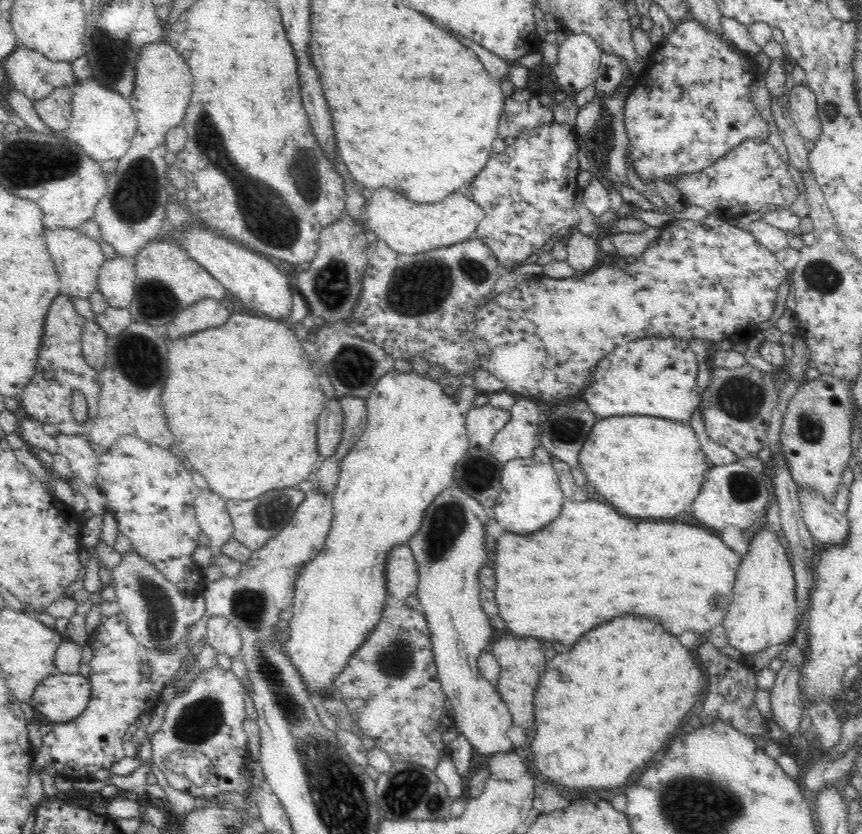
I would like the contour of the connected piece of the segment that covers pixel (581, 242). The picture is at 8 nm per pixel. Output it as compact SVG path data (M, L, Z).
M574 226L574 232L566 236L567 260L566 262L578 273L590 272L600 263L600 247L594 235L584 234Z

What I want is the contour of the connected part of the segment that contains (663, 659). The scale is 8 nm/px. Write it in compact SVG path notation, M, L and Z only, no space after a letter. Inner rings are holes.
M624 616L624 618L614 618L610 624L604 624L600 628L596 628L594 632L590 632L590 636L584 636L582 642L578 642L570 652L558 654L554 660L550 660L546 664L546 672L540 674L536 692L534 692L534 716L535 724L533 733L531 734L531 750L534 758L535 770L541 780L546 778L546 782L554 782L558 786L564 786L566 790L572 792L586 792L586 790L594 790L594 788L616 788L616 786L626 786L630 784L630 780L644 770L652 758L662 752L672 734L676 734L676 730L680 728L680 724L684 722L684 718L688 716L690 710L693 711L701 702L704 696L705 677L704 672L700 672L700 666L696 664L696 654L690 654L678 638L672 638L670 634L664 632L664 628L656 622L650 622L646 618L634 618L634 616Z

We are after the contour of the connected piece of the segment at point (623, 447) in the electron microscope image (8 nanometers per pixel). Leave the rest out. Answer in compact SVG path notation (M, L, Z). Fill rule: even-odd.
M608 416L599 418L589 427L579 431L582 435L582 450L578 464L589 487L594 487L618 512L636 518L674 518L694 502L702 490L702 482L709 472L708 462L700 441L690 427L681 421L666 420L656 416Z

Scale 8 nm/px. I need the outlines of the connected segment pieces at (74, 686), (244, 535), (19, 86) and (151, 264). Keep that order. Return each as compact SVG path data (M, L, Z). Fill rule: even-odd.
M58 672L44 679L34 690L27 705L34 717L51 722L70 722L78 718L90 702L90 681L85 672Z
M278 490L252 500L226 500L226 508L234 527L234 538L251 551L260 550L294 516L298 504L304 500L304 497L300 490Z
M21 43L2 60L2 67L11 86L31 101L42 100L54 88L72 86L77 80L70 62L50 60Z
M167 237L146 242L134 257L136 278L134 278L134 300L128 310L134 320L149 324L161 330L182 311L202 298L224 300L228 290L218 282L203 266L192 260L181 246Z

